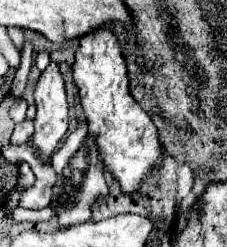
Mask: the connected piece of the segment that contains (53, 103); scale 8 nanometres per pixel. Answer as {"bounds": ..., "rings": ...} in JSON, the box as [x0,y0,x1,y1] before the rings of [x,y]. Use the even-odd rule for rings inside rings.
{"bounds":[34,58,68,160],"rings":[[[50,58],[48,68],[40,74],[40,80],[34,90],[34,100],[36,100],[36,108],[38,108],[36,118],[34,118],[34,126],[36,126],[34,144],[42,152],[42,156],[48,160],[52,156],[52,152],[56,150],[60,138],[68,130],[68,104],[66,104],[66,92],[64,92],[64,78],[60,72],[60,62],[56,62],[54,58]]]}

